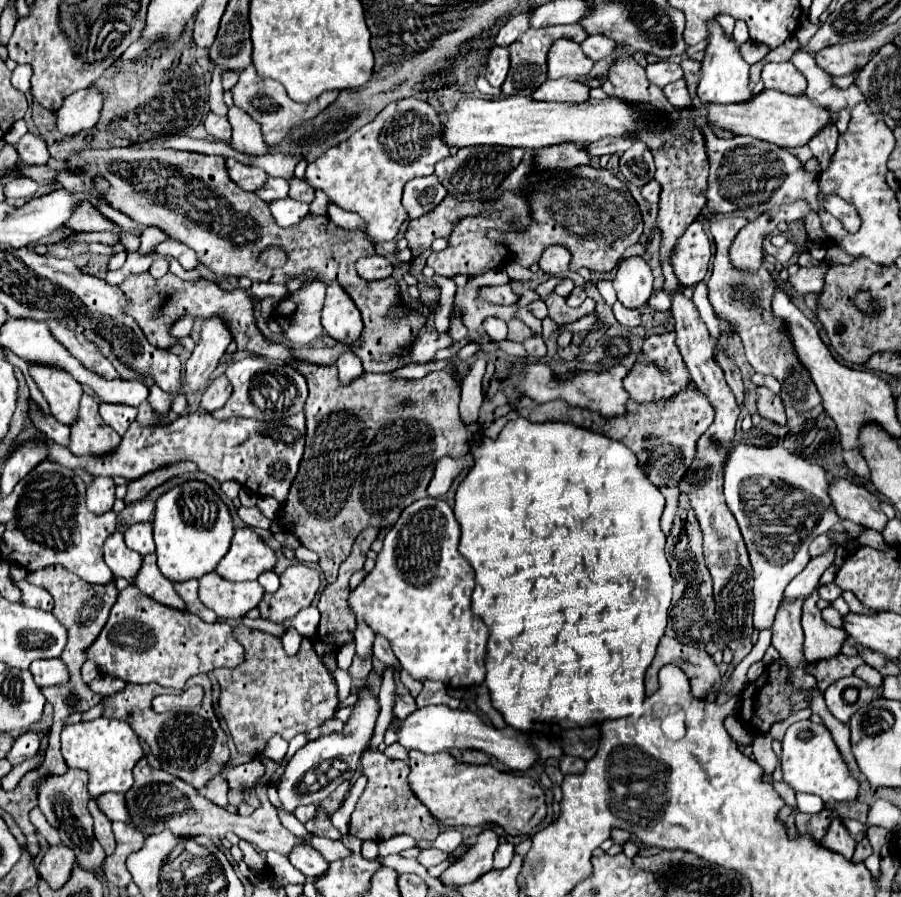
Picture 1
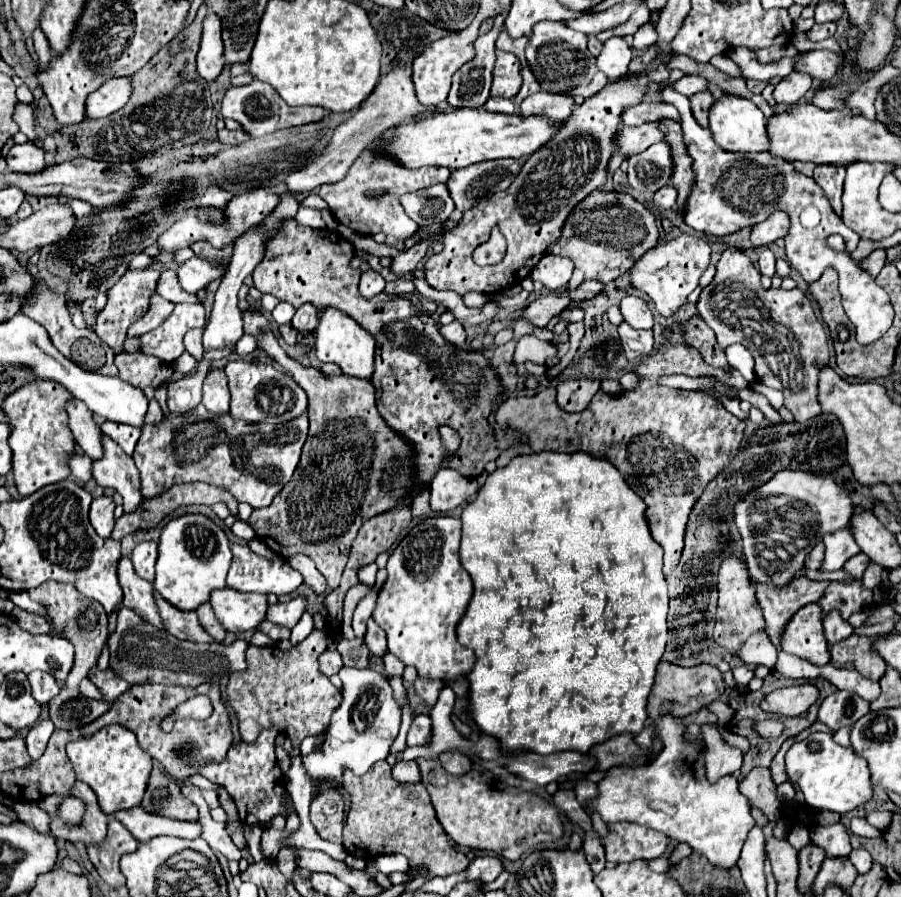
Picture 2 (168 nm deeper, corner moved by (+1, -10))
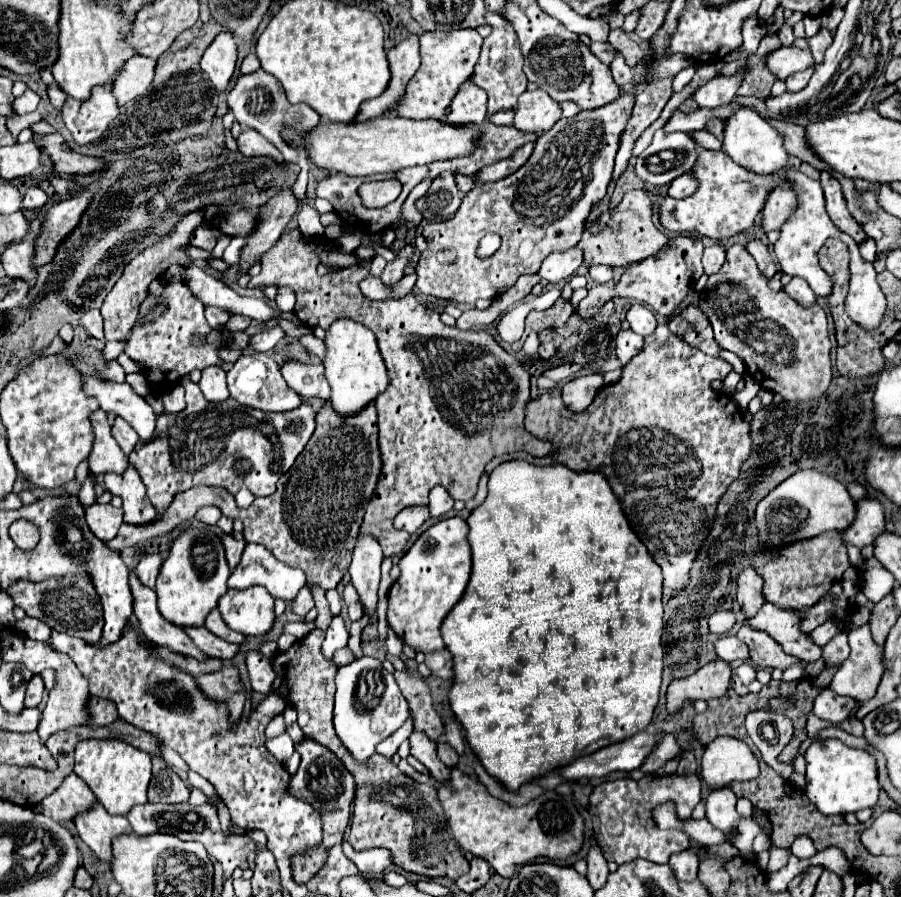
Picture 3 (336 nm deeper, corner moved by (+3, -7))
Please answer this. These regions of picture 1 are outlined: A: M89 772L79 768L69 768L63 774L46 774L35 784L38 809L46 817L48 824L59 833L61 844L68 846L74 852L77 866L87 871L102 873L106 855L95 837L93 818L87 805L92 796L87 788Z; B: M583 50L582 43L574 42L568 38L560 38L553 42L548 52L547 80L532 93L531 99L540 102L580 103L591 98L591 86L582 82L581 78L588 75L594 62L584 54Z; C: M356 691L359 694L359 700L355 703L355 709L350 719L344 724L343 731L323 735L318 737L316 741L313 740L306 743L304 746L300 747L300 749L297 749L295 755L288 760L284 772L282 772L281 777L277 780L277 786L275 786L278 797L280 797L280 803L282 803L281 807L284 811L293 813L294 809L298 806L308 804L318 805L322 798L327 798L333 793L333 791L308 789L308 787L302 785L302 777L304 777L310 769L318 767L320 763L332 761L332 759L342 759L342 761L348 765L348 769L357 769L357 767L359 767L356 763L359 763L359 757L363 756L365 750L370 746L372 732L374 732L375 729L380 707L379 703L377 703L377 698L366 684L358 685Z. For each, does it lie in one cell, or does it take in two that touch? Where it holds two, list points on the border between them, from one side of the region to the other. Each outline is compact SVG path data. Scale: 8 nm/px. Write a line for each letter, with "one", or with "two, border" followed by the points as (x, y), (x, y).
A: one
B: two, border (547, 79), (572, 77), (580, 80)
C: one

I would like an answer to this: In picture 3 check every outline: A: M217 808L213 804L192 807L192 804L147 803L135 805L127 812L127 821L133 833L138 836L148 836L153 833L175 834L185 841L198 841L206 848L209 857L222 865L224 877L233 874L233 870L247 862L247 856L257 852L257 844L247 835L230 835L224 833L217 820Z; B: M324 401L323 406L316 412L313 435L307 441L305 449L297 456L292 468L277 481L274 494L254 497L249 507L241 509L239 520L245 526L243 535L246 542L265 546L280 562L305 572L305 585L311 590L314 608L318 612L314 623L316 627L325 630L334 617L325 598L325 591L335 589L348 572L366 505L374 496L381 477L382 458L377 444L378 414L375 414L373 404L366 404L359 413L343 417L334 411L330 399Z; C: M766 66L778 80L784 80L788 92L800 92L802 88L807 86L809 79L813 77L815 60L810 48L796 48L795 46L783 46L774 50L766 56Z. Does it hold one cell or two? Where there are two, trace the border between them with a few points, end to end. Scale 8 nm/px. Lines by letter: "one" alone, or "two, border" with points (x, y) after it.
A: one
B: one
C: two, border (813, 67), (811, 66), (792, 73), (785, 80)

